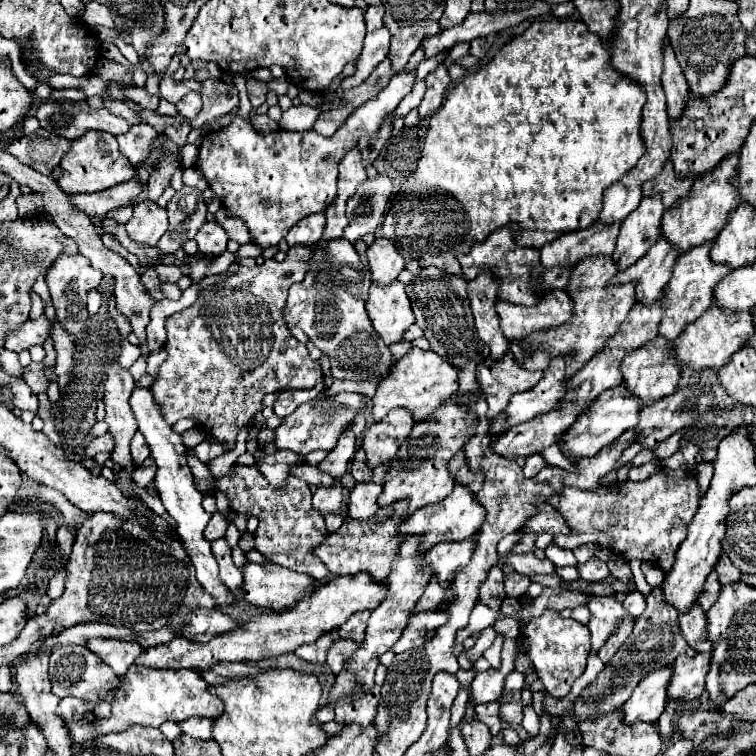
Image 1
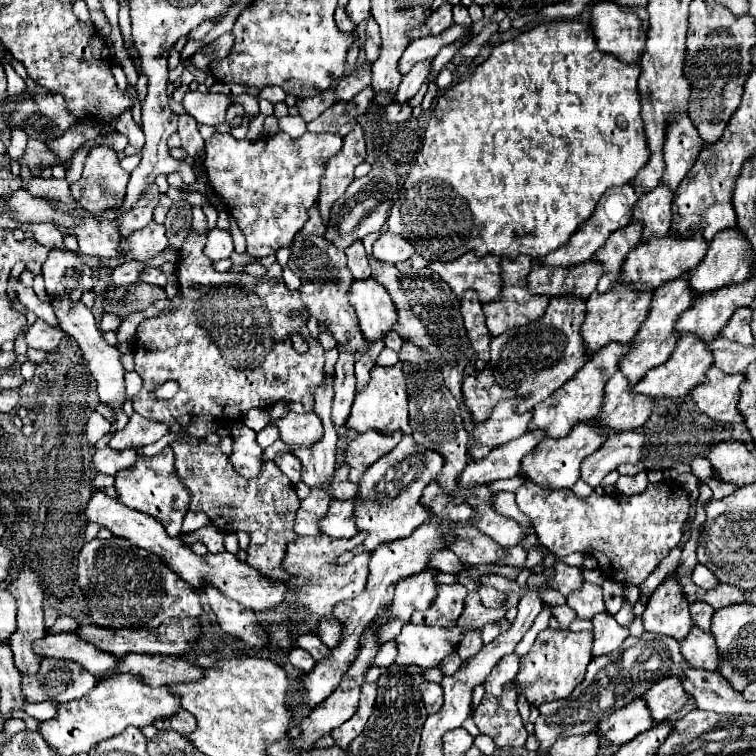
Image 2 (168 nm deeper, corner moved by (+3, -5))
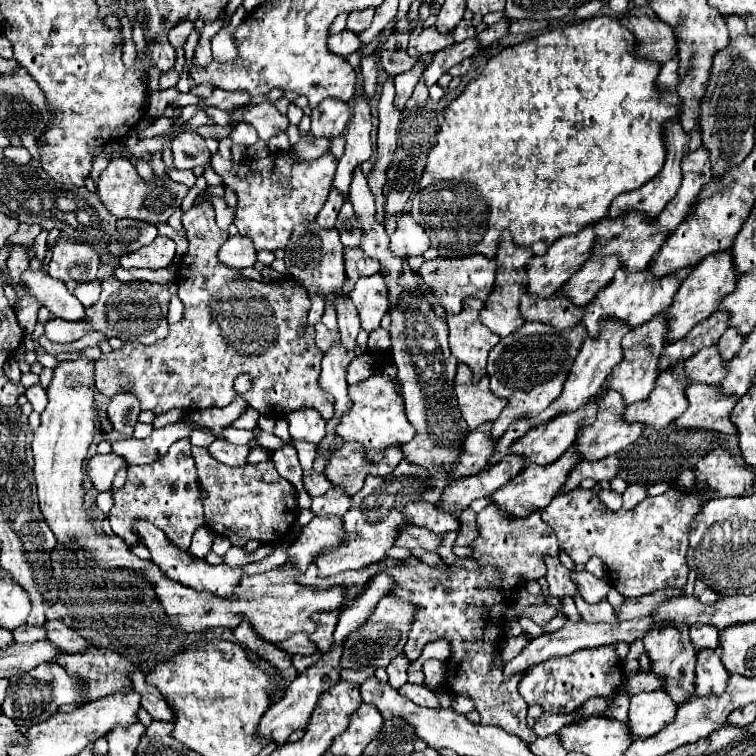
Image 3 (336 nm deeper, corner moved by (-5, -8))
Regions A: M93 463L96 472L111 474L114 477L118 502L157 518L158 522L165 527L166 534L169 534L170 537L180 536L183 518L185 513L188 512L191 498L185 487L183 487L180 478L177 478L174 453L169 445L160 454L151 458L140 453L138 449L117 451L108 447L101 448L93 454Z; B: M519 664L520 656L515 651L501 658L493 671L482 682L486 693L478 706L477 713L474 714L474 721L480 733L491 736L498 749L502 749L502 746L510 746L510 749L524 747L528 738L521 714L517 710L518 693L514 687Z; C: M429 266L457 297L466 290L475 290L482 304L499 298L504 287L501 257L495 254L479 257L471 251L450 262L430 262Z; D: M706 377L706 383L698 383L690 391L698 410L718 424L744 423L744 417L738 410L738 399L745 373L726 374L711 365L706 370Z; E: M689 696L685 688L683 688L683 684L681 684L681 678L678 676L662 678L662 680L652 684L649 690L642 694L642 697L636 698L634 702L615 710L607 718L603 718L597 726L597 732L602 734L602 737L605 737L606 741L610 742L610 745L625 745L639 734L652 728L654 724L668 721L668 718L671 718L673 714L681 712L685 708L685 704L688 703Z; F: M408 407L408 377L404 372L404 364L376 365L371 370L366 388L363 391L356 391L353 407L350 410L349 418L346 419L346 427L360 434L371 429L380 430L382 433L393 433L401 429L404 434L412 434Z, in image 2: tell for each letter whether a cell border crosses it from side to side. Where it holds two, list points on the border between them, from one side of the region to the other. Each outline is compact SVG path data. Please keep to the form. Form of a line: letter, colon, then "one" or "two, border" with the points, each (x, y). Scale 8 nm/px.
A: two, border (139, 452), (137, 458), (129, 467), (121, 469), (113, 476)
B: two, border (514, 683), (509, 682), (498, 695), (486, 693)
C: one
D: one
E: two, border (642, 696), (650, 716), (656, 722)
F: one

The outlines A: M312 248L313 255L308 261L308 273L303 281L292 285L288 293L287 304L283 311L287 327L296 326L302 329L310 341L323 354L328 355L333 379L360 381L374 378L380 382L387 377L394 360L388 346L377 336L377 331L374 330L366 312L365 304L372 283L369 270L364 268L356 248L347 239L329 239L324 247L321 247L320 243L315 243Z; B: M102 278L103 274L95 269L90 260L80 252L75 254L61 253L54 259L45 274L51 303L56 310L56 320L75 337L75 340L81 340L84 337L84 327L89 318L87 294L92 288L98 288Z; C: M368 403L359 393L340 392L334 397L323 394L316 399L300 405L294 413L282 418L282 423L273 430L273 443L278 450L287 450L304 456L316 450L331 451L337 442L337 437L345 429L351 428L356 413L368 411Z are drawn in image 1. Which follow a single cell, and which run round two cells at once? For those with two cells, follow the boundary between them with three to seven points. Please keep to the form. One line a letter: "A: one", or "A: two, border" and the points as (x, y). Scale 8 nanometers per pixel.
A: one
B: one
C: one

